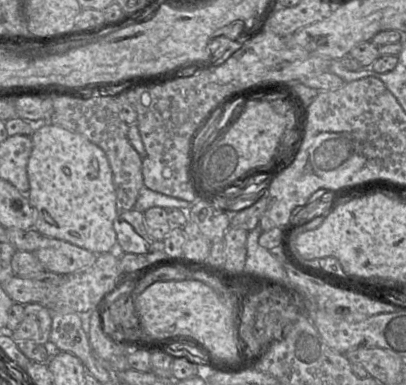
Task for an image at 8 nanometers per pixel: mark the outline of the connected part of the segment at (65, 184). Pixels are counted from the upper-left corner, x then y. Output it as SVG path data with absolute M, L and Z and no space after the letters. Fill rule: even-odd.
M51 123L35 125L31 140L27 176L28 200L35 210L34 228L43 236L69 242L94 254L116 250L116 191L105 152L83 135Z

